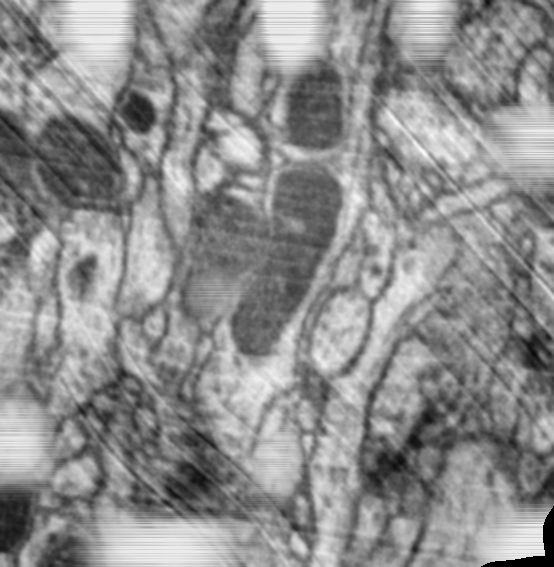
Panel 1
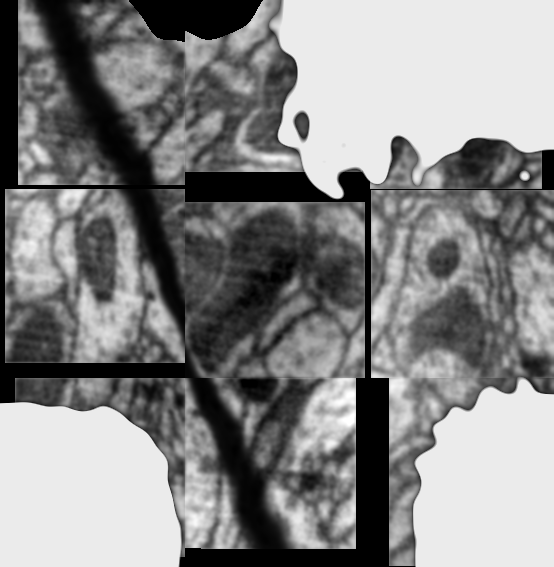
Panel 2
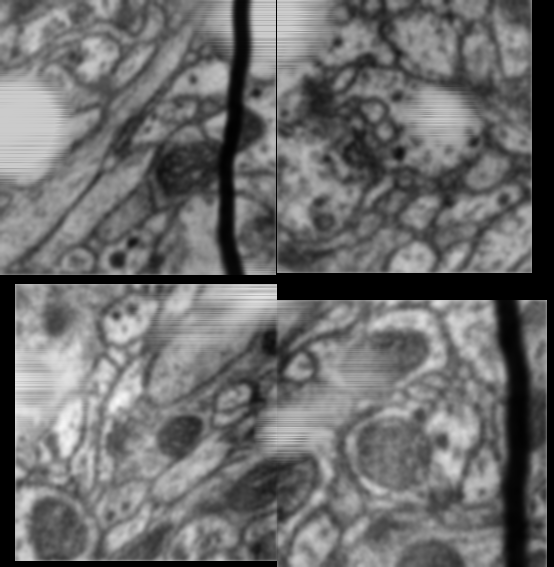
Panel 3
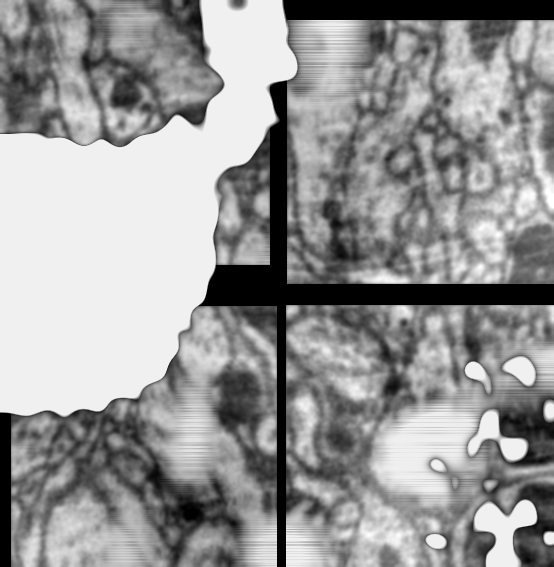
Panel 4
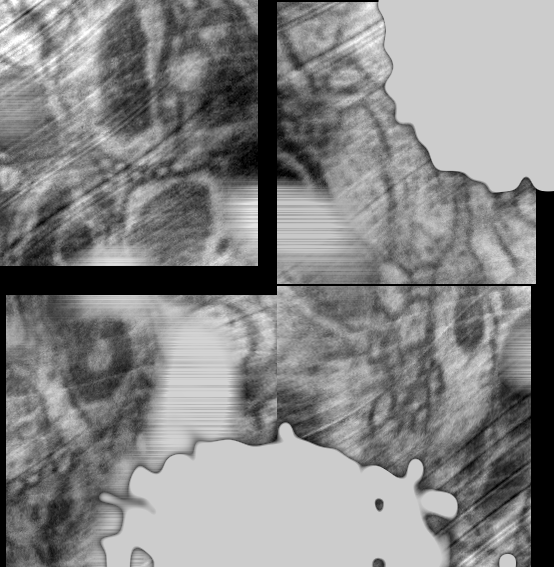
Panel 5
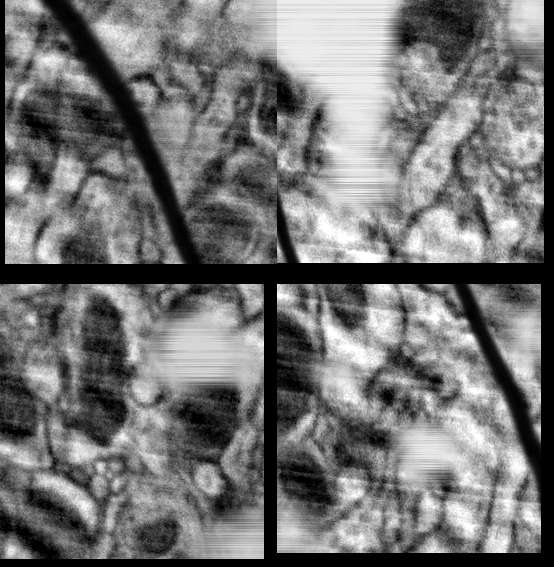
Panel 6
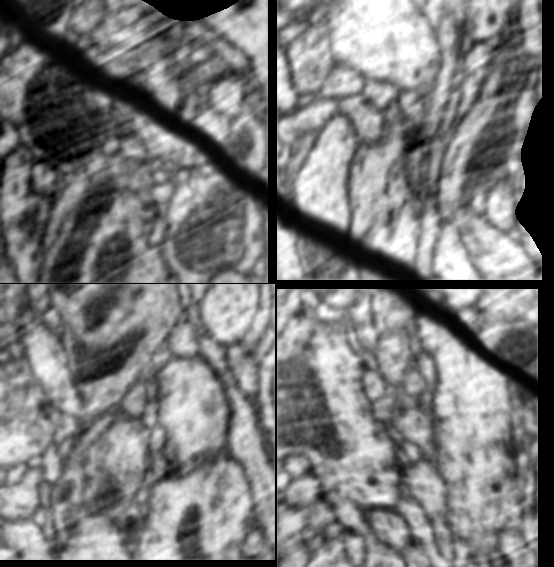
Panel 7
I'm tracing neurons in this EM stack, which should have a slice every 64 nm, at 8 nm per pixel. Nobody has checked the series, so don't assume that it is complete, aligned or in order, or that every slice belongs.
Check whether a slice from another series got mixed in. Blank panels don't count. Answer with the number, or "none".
3

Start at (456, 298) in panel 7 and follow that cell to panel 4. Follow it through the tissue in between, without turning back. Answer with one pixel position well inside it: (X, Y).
(519, 46)

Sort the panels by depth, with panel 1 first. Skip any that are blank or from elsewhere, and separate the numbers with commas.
1, 4, 2, 6, 5, 7

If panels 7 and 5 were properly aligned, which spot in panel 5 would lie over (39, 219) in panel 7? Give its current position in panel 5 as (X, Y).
(5, 215)

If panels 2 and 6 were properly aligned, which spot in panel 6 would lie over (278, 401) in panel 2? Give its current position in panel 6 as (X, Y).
(302, 112)

